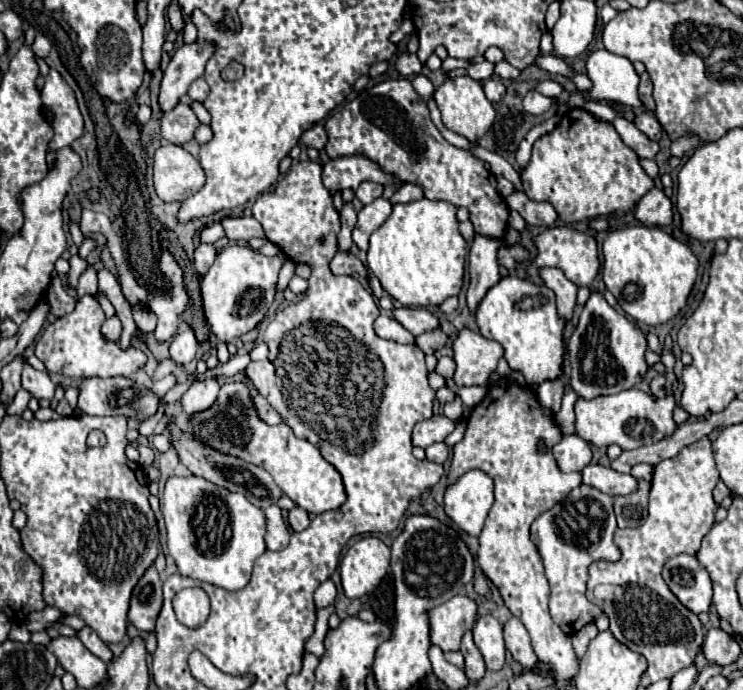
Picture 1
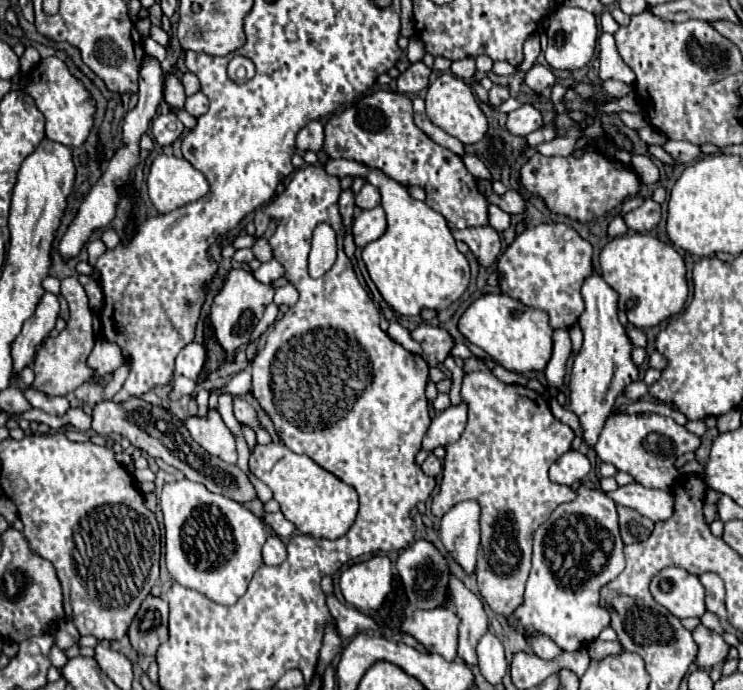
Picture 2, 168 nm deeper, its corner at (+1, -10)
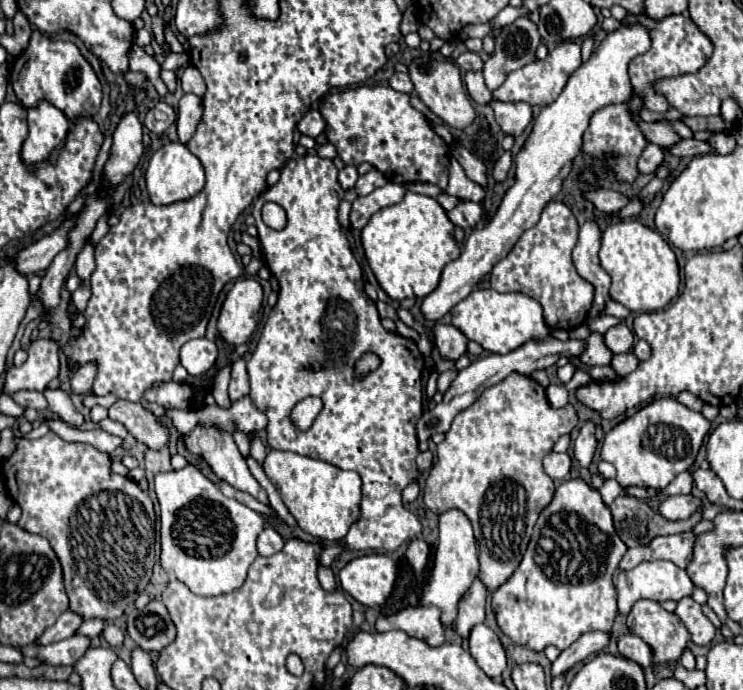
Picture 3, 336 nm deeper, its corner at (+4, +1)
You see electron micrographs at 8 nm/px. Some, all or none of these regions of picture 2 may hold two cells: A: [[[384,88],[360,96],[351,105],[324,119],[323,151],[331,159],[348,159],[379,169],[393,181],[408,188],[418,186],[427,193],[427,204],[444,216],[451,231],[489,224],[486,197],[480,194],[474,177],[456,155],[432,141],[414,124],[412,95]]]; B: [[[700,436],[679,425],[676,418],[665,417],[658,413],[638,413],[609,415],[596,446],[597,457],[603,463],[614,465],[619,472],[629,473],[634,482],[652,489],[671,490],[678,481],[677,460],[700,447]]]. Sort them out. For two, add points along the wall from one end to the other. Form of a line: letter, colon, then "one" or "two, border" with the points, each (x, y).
A: one
B: one

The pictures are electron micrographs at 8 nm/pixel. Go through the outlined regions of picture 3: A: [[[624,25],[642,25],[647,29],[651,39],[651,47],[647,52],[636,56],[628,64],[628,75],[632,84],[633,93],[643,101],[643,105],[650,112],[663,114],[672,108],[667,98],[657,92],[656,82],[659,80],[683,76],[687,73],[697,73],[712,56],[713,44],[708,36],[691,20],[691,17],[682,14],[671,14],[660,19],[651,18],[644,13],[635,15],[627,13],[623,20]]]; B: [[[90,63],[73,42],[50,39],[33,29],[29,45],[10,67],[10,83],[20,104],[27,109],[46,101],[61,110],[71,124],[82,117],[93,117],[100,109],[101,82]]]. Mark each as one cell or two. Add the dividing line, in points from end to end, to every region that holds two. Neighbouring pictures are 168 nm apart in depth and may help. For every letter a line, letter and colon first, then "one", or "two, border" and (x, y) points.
A: one
B: one

